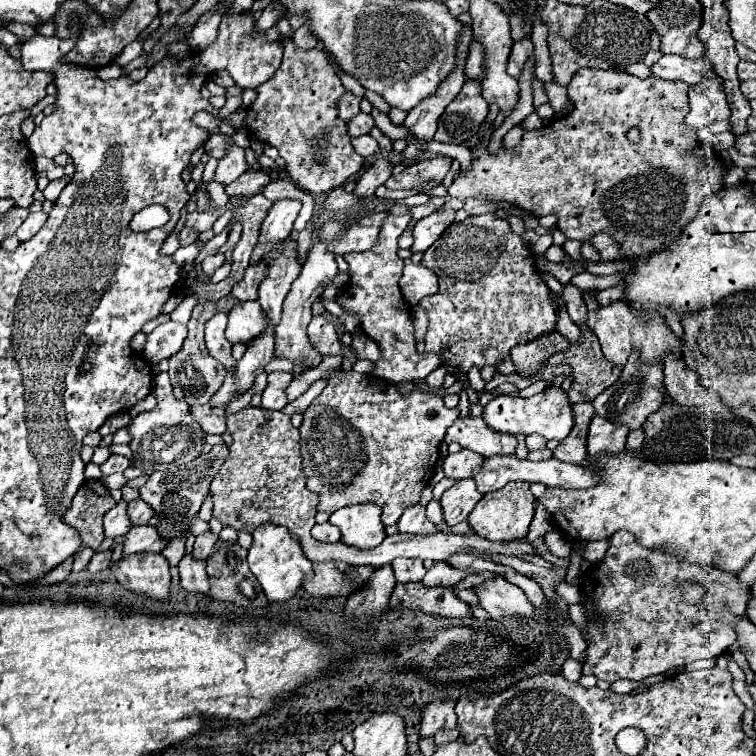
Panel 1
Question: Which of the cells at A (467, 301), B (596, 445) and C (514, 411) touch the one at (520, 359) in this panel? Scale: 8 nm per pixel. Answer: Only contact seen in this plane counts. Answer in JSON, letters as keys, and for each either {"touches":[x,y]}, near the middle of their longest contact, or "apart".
{"A":{"touches":[529,340]},"B":"apart","C":"apart"}

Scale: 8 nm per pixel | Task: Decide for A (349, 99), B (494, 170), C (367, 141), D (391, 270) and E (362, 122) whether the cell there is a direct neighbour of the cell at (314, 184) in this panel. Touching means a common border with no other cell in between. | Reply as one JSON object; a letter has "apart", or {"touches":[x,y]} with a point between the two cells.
{"A":{"touches":[337,107]},"B":"apart","C":{"touches":[356,151]},"D":"apart","E":{"touches":[346,130]}}

